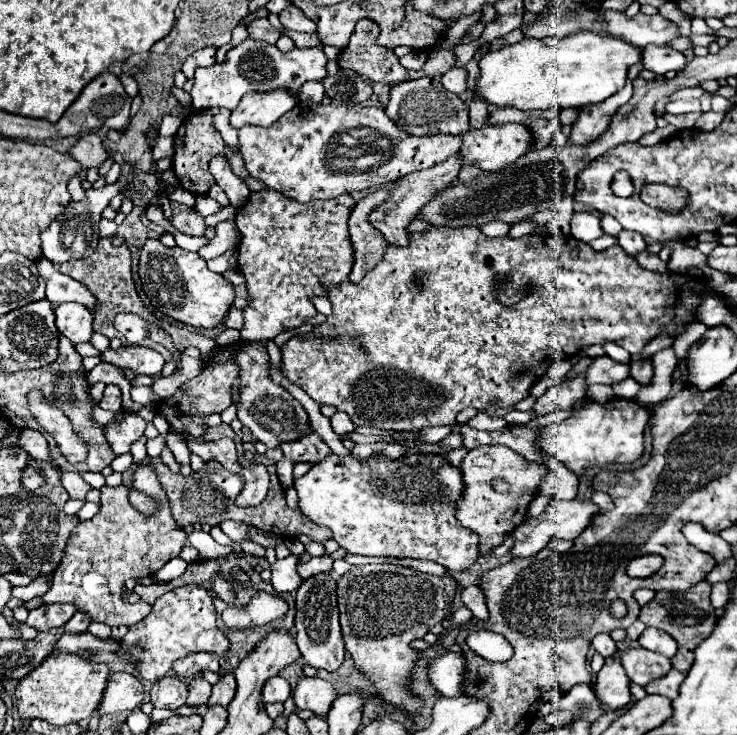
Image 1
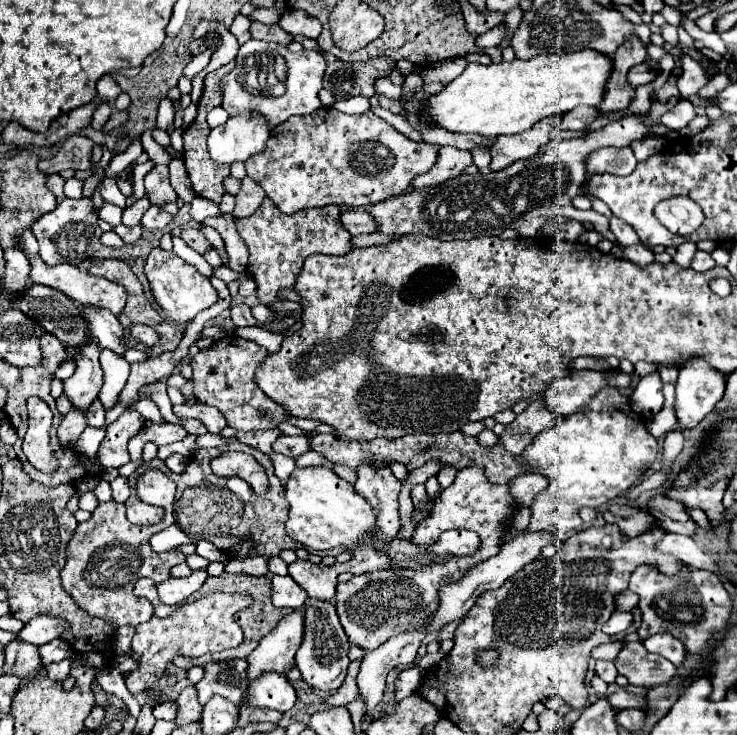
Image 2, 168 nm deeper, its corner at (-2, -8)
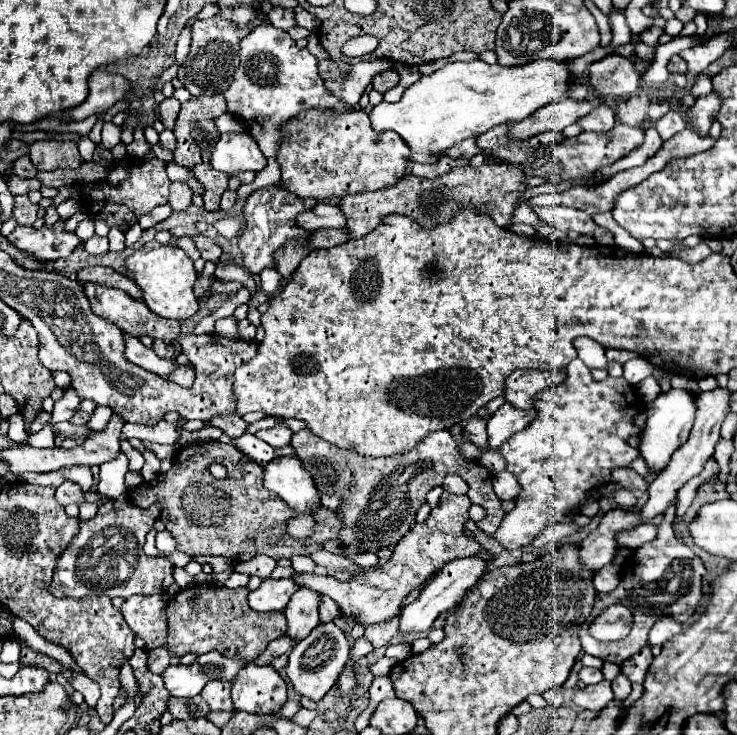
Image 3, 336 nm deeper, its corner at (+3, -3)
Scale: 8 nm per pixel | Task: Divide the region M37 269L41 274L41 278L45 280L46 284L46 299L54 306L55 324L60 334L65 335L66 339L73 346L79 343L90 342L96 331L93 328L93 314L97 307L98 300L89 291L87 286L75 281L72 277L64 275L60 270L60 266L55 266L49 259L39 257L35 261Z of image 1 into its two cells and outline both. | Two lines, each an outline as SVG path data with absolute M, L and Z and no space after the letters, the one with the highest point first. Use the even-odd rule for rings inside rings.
M39 257L35 264L41 278L45 280L46 299L52 303L52 306L61 305L61 303L80 303L88 311L94 312L98 300L87 286L80 281L75 281L72 277L64 275L60 266L55 266L45 257Z
M61 303L54 306L55 324L60 334L73 346L90 342L96 331L93 328L93 314L80 303Z

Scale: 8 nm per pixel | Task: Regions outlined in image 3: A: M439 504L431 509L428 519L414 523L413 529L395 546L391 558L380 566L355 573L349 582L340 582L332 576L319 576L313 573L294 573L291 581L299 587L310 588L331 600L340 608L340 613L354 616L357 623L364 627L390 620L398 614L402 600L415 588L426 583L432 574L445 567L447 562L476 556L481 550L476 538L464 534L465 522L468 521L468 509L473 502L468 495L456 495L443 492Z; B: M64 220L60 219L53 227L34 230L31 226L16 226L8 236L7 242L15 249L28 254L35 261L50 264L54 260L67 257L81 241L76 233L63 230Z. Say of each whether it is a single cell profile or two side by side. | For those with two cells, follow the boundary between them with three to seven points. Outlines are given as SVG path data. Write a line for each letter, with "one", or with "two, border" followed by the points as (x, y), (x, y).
A: one
B: one

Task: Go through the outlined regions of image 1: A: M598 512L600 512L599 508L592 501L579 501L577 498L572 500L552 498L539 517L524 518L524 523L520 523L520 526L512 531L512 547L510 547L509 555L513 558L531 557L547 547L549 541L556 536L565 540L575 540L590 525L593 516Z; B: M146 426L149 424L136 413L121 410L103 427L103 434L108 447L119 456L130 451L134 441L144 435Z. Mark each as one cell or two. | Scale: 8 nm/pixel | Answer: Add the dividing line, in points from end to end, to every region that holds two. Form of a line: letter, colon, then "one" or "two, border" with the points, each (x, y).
A: one
B: one

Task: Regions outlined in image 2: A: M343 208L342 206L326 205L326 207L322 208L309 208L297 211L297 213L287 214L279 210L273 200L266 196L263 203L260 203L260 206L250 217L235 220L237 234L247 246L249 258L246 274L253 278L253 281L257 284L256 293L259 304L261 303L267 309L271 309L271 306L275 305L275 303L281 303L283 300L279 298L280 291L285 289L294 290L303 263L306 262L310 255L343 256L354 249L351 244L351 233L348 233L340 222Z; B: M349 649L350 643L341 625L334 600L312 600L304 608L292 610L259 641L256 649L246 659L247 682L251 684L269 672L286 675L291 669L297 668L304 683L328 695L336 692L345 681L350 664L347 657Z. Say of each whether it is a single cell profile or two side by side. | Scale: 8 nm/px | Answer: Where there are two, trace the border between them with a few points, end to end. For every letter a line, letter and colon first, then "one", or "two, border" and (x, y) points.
A: one
B: two, border (304, 608), (301, 641), (294, 655), (294, 665), (296, 667)

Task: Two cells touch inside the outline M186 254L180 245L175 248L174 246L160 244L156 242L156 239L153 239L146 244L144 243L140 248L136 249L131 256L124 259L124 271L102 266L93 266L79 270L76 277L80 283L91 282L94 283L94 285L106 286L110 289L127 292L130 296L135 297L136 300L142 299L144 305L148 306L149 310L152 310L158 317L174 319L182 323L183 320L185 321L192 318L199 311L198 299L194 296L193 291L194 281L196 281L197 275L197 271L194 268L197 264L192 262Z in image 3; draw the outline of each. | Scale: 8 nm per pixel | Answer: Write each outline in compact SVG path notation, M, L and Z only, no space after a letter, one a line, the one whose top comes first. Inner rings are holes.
M153 239L123 261L125 275L138 286L144 305L158 317L174 319L179 323L192 318L199 311L198 299L193 291L197 275L194 268L197 264L186 254L180 245L175 248Z
M93 266L79 270L76 277L80 283L91 282L94 283L94 285L118 289L127 292L130 296L135 297L136 300L141 300L141 293L139 293L138 286L136 286L134 281L131 281L131 278L128 278L122 270Z

